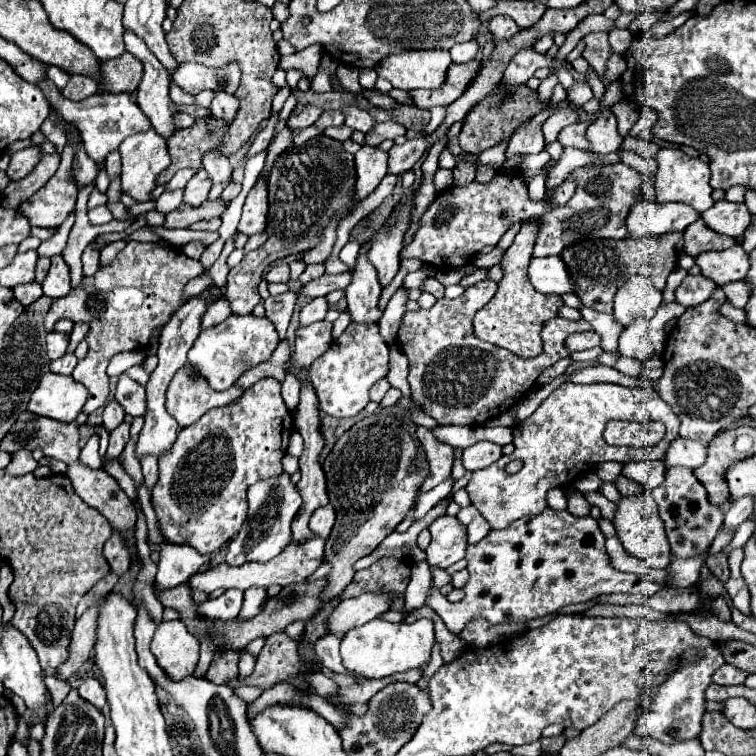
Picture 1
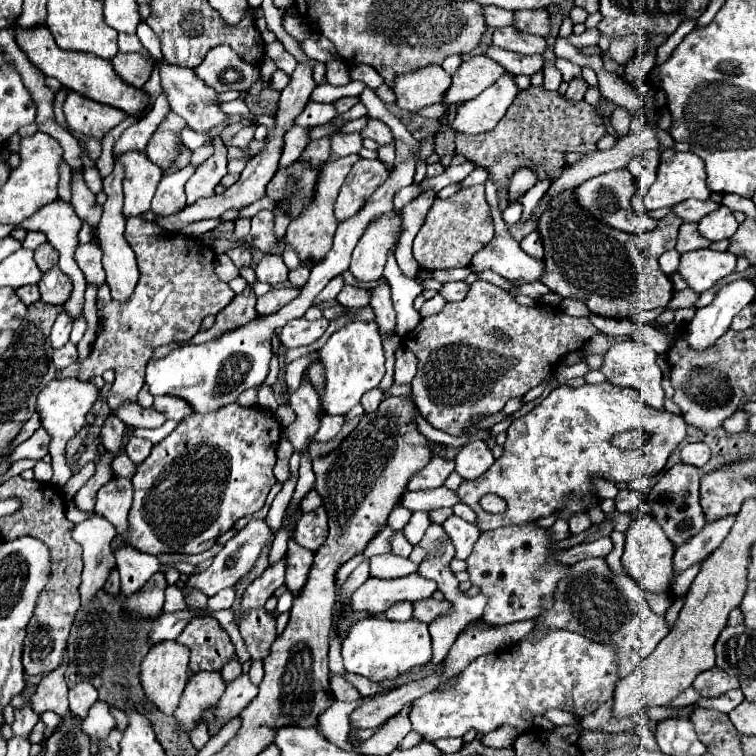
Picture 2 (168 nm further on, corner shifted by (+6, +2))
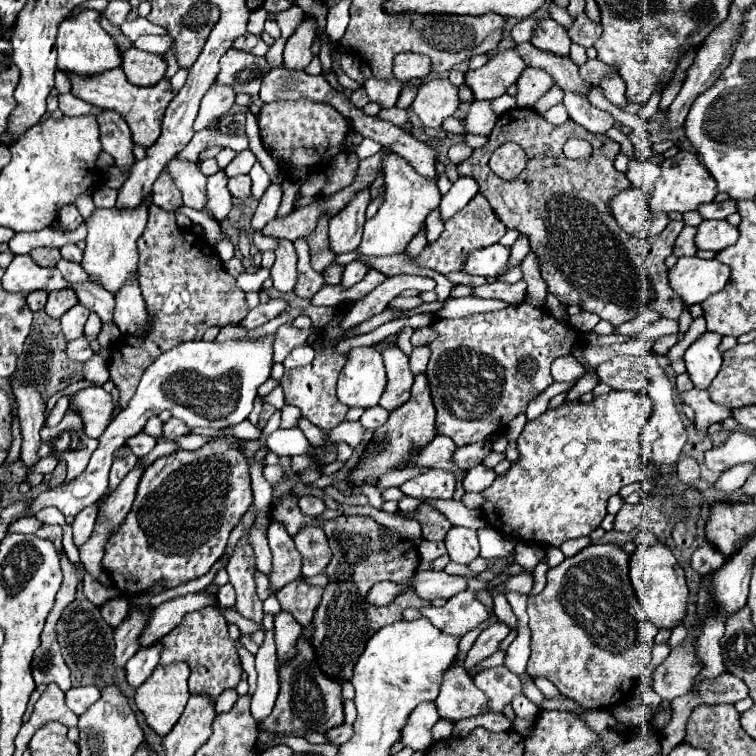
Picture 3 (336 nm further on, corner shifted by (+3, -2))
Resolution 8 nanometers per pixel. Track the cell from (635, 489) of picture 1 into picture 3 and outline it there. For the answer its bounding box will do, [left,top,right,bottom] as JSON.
[615,504,645,532]

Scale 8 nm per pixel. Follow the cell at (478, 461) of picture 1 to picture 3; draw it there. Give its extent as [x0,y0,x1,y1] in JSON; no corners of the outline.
[463,464,495,492]

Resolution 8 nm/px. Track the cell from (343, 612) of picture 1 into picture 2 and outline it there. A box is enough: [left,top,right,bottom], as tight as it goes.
[352,572,438,616]

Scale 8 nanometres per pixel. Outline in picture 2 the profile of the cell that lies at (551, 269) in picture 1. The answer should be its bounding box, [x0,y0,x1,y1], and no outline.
[472,182,544,282]

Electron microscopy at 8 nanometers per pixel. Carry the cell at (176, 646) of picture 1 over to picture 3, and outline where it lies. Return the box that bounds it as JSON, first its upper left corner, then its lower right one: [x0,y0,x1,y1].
[135,662,189,736]

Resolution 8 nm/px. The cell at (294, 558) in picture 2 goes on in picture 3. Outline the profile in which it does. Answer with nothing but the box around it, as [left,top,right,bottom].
[275,576,323,628]

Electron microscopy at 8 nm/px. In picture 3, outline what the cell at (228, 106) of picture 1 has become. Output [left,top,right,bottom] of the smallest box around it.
[205,170,231,220]

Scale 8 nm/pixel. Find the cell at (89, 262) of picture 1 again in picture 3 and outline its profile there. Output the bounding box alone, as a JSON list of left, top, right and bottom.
[45,397,69,427]

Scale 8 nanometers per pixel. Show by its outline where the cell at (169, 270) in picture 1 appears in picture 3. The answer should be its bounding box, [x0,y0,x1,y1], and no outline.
[109,204,249,408]

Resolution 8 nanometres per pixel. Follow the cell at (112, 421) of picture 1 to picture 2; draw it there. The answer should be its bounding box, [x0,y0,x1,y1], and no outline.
[100,416,126,458]

